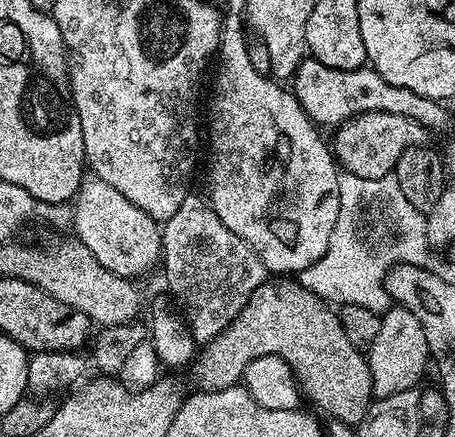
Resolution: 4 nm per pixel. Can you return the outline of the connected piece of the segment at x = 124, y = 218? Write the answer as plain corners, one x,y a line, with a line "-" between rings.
85,175
71,208
75,239
82,241
106,270
125,278
137,278
155,264
157,267
161,259
161,225
150,214
138,210
138,206
126,202
114,186
97,176

